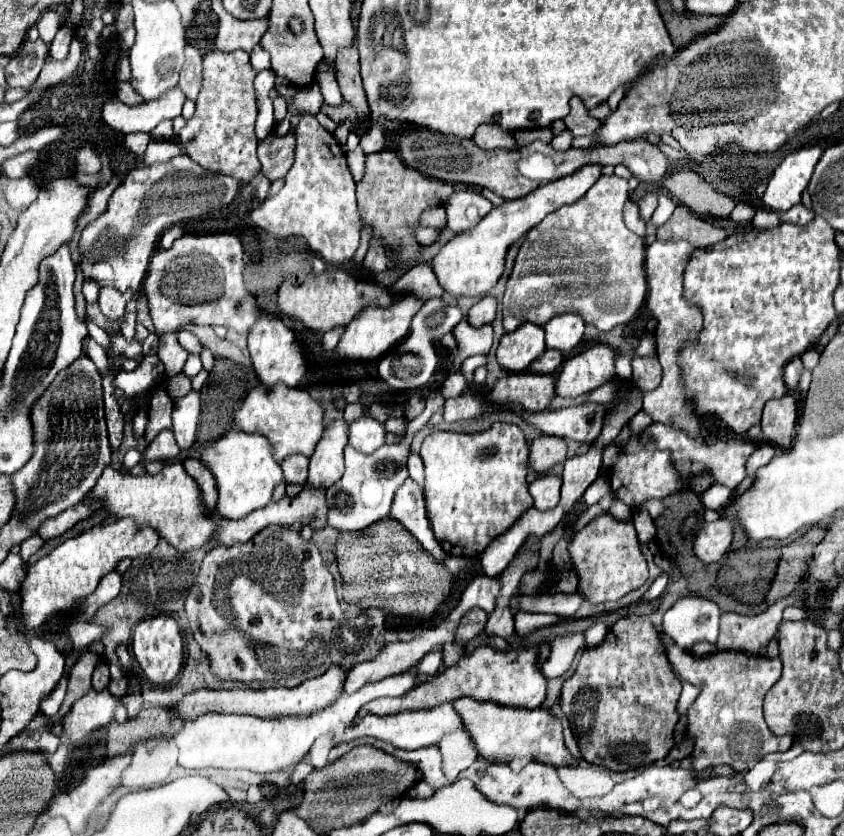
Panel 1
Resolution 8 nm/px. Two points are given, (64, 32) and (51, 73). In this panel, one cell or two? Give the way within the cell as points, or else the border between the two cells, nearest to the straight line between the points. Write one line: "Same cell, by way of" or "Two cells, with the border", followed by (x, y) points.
Two cells, with the border (51, 59), (60, 62), (66, 61), (67, 55), (69, 55), (69, 51), (71, 50), (71, 42), (76, 36)

